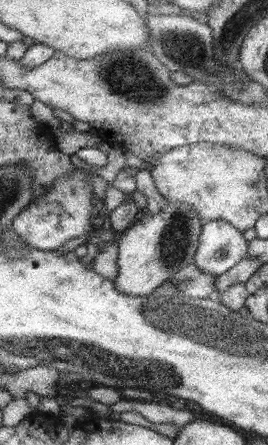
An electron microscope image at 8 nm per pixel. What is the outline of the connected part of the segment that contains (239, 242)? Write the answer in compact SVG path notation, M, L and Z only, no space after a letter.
M223 219L203 223L192 263L208 275L222 275L247 257L248 243L241 233Z

